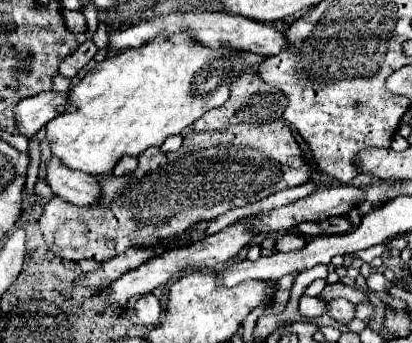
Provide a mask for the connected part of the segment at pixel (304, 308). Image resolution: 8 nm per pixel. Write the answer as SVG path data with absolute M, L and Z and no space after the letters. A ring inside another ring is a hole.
M310 296L300 298L300 312L304 318L318 318L322 316L322 310L326 310L326 302L322 302L320 298L310 298Z

